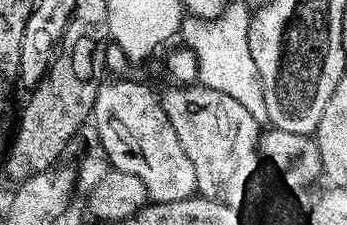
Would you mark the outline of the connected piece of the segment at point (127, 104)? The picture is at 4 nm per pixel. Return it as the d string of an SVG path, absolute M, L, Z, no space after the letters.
M133 78L107 79L96 94L92 128L98 131L101 151L117 171L136 174L148 190L150 200L180 202L198 192L196 170L180 146L172 122L164 110L159 93Z

